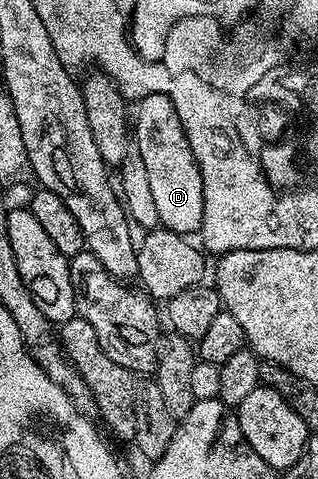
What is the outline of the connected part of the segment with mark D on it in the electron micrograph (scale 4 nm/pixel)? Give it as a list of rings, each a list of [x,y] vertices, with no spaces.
[[[164,93],[148,94],[137,101],[136,108],[138,121],[132,124],[132,140],[148,170],[149,187],[156,202],[159,225],[189,237],[203,227],[206,211],[201,170],[185,137],[184,126],[177,117],[176,107]]]

